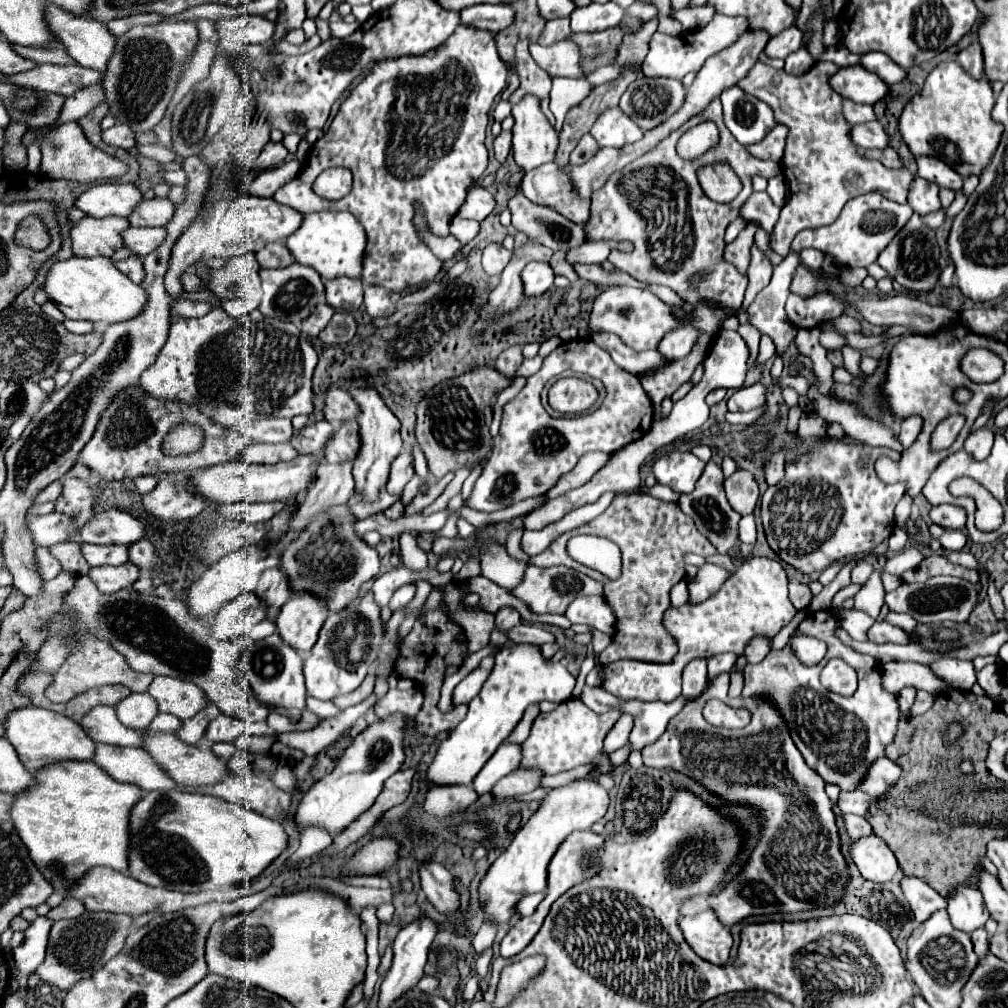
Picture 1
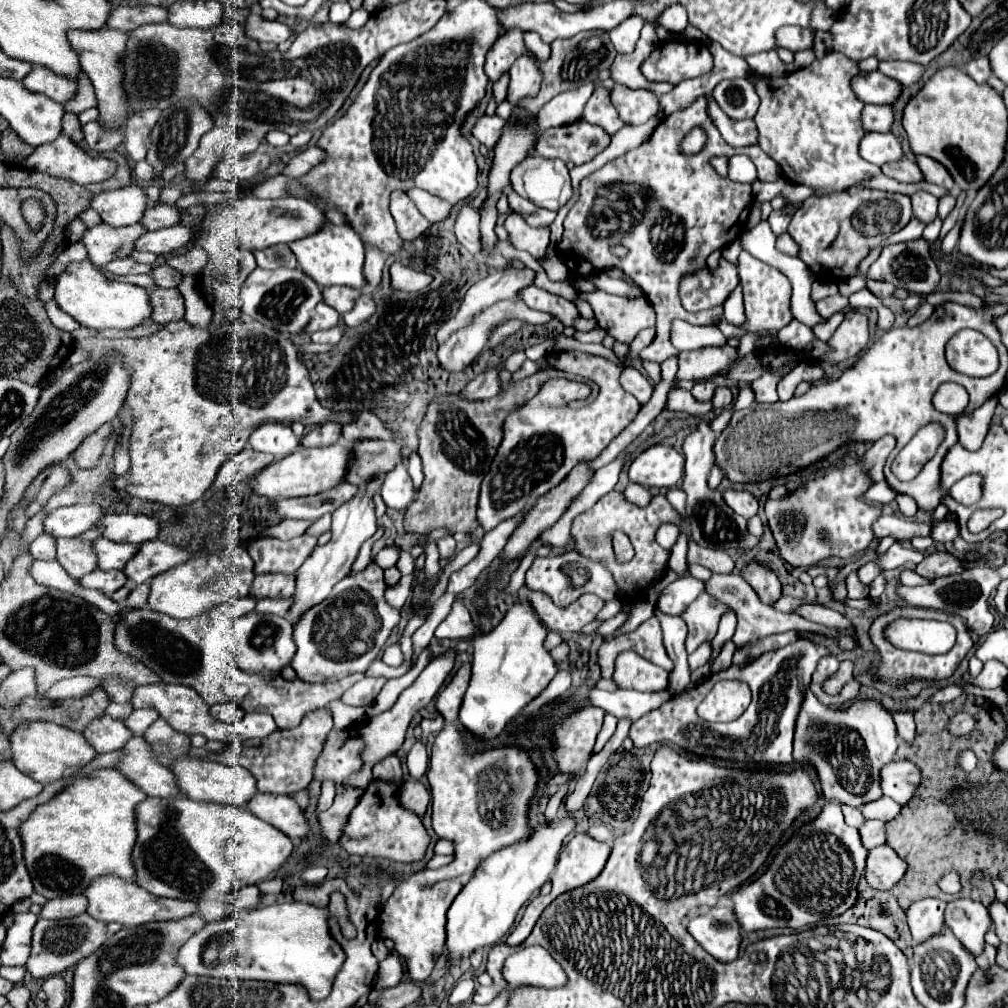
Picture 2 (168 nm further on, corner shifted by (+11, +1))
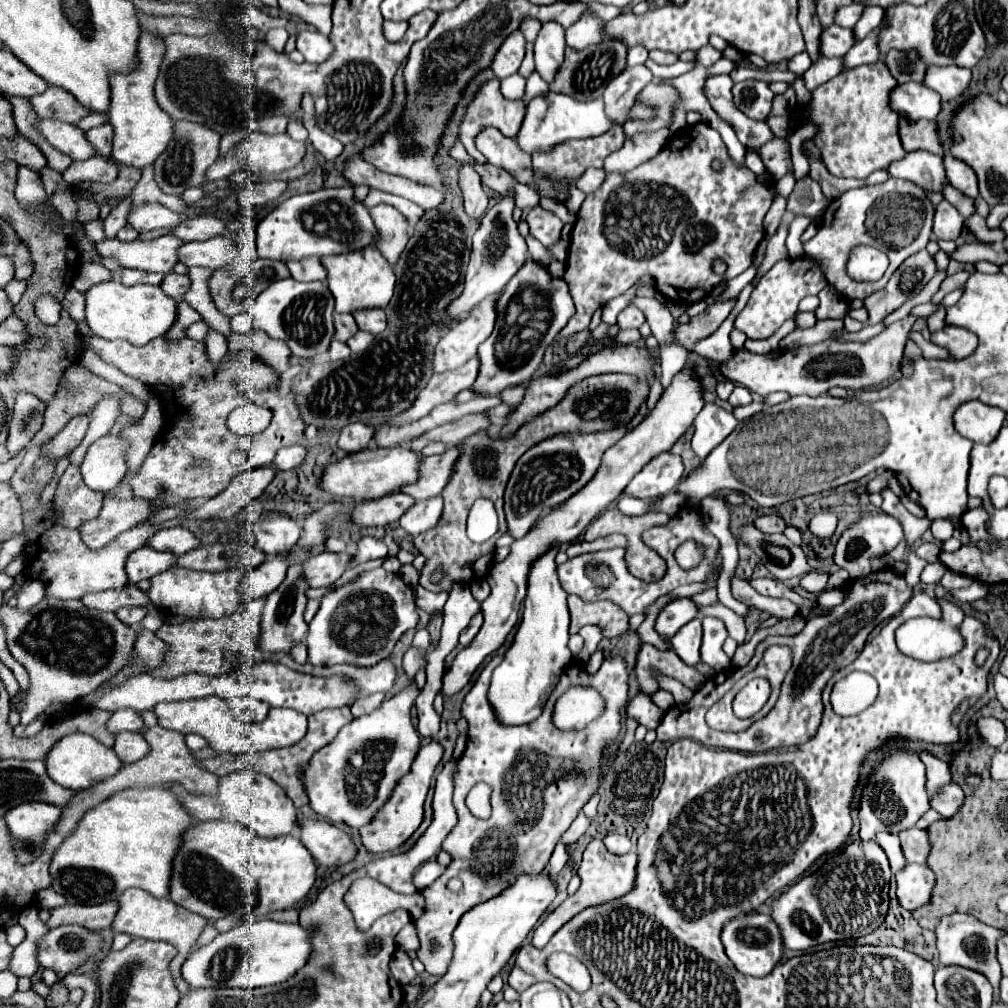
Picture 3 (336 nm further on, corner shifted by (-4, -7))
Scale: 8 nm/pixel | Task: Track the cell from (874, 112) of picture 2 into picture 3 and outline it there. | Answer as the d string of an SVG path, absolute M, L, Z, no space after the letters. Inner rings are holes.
M906 117L900 119L900 139L904 149L910 151L928 151L928 153L936 153L940 157L944 157L948 151L942 147L940 139L938 139L938 129L936 129L936 121L910 121Z

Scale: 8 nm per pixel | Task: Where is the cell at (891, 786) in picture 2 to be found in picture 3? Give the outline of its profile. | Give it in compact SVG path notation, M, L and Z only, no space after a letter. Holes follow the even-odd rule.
M952 783L952 785L946 785L942 791L944 793L936 795L936 797L930 797L932 809L936 809L938 813L942 813L944 817L952 817L964 805L964 789Z

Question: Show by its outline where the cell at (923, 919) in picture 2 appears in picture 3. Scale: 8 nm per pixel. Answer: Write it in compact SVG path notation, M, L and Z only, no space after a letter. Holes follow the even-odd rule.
M954 915L954 917L944 917L938 927L936 927L936 947L940 951L940 963L942 965L960 965L966 969L974 969L978 973L984 973L988 981L994 987L994 1001L1000 1001L1000 963L996 959L996 941L1004 935L1004 931L996 927L988 927L980 923L974 917L964 917L964 915Z

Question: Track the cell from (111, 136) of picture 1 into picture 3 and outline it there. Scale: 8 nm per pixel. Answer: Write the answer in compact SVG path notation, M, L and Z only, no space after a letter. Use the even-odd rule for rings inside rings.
M110 123L86 131L86 139L96 147L98 155L104 155L104 157L110 157L112 153L112 137L114 137L114 129Z

